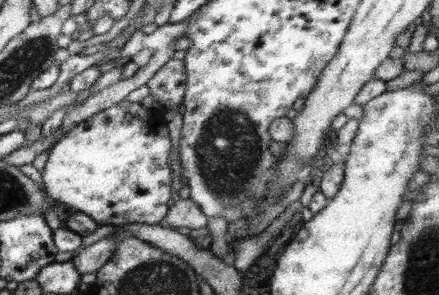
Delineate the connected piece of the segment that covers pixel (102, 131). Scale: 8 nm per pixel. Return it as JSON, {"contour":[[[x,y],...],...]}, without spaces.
{"contour":[[[119,101],[117,104],[90,116],[88,119],[77,123],[77,126],[71,127],[65,135],[53,147],[49,149],[48,160],[45,167],[41,170],[44,190],[51,195],[55,201],[62,206],[74,209],[80,214],[85,214],[95,219],[99,226],[115,225],[123,226],[129,223],[145,223],[150,225],[159,225],[159,222],[165,218],[169,206],[167,202],[171,200],[171,168],[169,168],[169,150],[171,150],[171,140],[169,140],[169,132],[167,132],[167,124],[161,116],[160,109],[147,109],[141,103],[130,101]]]}

